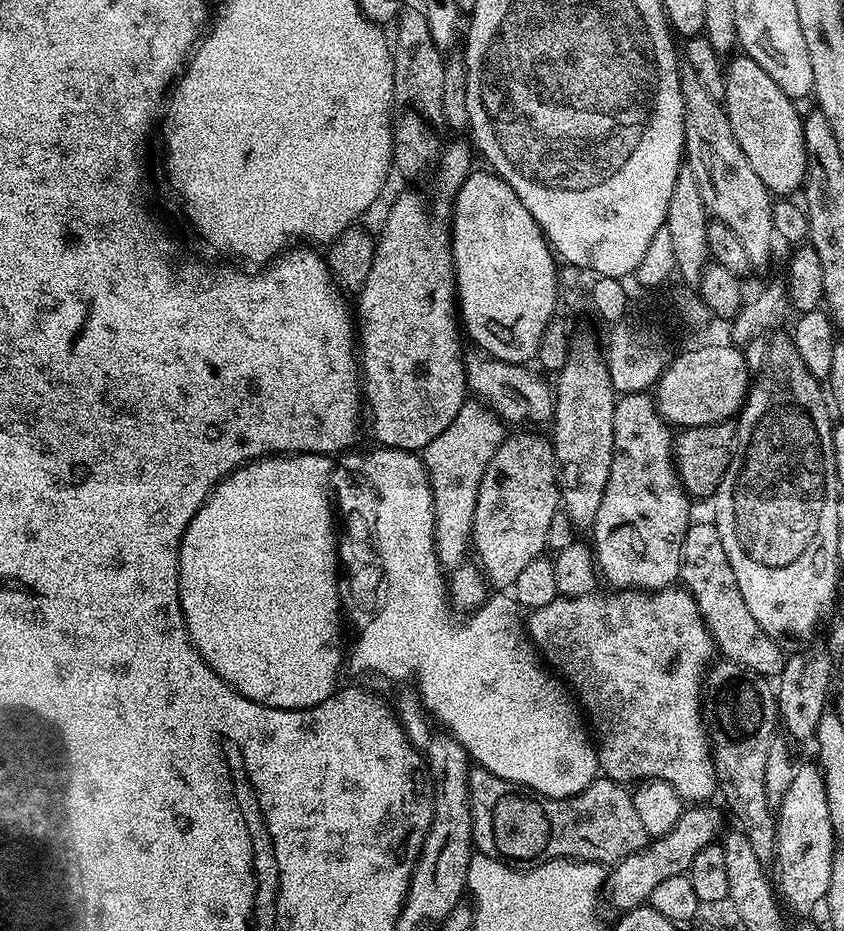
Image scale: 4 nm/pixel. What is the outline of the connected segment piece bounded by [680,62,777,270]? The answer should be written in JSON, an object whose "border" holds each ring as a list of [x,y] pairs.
{"border":[[[687,62],[680,65],[680,89],[684,95],[684,155],[687,167],[694,170],[694,178],[698,178],[698,190],[702,190],[702,202],[715,219],[726,222],[738,233],[746,254],[750,258],[752,268],[758,270],[772,256],[772,240],[777,239],[774,222],[772,221],[773,197],[768,187],[754,174],[754,166],[746,162],[746,154],[742,154],[742,146],[738,146],[738,138],[734,138],[734,130],[730,130],[728,114],[724,111],[721,101],[716,100],[706,86],[698,78],[694,66]]]}

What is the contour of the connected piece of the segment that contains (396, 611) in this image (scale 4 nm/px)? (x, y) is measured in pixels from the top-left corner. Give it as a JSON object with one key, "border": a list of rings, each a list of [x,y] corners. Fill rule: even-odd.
{"border":[[[376,446],[373,449],[373,452],[366,453],[364,457],[349,455],[347,459],[349,458],[349,466],[361,468],[368,475],[365,476],[367,483],[379,486],[382,494],[382,502],[380,503],[380,548],[384,548],[384,564],[388,564],[388,576],[392,576],[392,600],[388,600],[388,608],[384,608],[384,616],[380,616],[380,620],[376,620],[376,624],[372,624],[372,628],[368,628],[368,632],[364,632],[364,640],[360,640],[360,652],[350,652],[350,664],[352,662],[353,666],[360,672],[377,672],[378,675],[385,676],[388,680],[414,682],[414,687],[420,693],[420,701],[424,705],[428,716],[434,718],[436,724],[437,722],[440,723],[444,727],[441,729],[447,735],[456,739],[479,767],[492,772],[498,778],[506,778],[510,782],[514,782],[516,785],[523,786],[525,789],[542,796],[553,796],[554,798],[577,796],[582,790],[586,790],[586,786],[590,786],[593,780],[597,779],[600,772],[600,757],[596,755],[596,745],[590,735],[589,725],[582,715],[579,703],[574,699],[573,693],[566,687],[565,681],[546,667],[536,645],[532,643],[529,637],[522,616],[520,620],[522,612],[515,599],[508,598],[504,608],[481,606],[469,615],[472,616],[469,620],[459,620],[456,617],[459,615],[457,615],[450,603],[446,572],[441,567],[435,550],[434,494],[431,490],[431,482],[428,480],[427,467],[417,453],[403,452],[401,448],[386,448],[383,446]]]}

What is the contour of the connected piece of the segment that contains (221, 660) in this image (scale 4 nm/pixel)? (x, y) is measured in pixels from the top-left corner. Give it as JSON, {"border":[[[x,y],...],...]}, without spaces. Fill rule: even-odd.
{"border":[[[298,452],[295,454],[273,454],[258,460],[251,460],[249,464],[243,464],[241,468],[236,468],[230,475],[225,476],[219,484],[213,488],[212,493],[204,499],[204,504],[194,514],[194,518],[186,526],[186,530],[180,539],[180,561],[178,562],[178,590],[180,591],[180,609],[184,615],[184,621],[188,627],[188,637],[192,639],[193,646],[198,650],[198,654],[213,670],[223,678],[236,692],[241,692],[246,698],[254,702],[264,704],[267,708],[285,708],[294,710],[295,708],[313,708],[337,691],[338,683],[336,679],[340,676],[340,663],[346,660],[346,642],[340,638],[340,620],[342,624],[342,590],[338,585],[338,528],[334,523],[334,504],[330,499],[330,485],[332,480],[332,460],[331,455],[323,452]]]}

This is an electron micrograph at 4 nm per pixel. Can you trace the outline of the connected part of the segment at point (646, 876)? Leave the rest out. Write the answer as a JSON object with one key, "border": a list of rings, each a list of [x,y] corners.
{"border":[[[696,802],[685,807],[678,822],[674,824],[674,830],[649,839],[642,850],[616,861],[606,876],[606,900],[617,908],[617,913],[623,914],[631,908],[641,907],[665,878],[685,875],[705,846],[721,839],[725,813],[720,813],[712,806],[708,802]]]}

